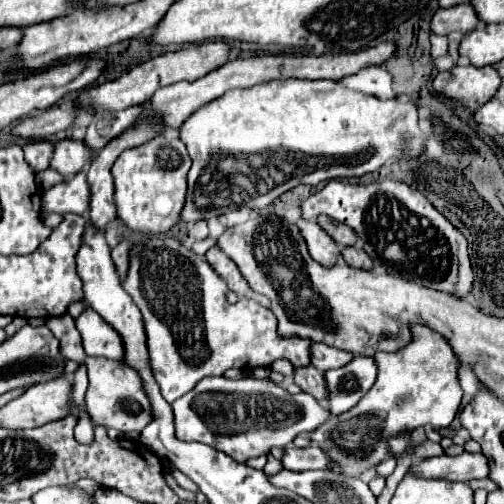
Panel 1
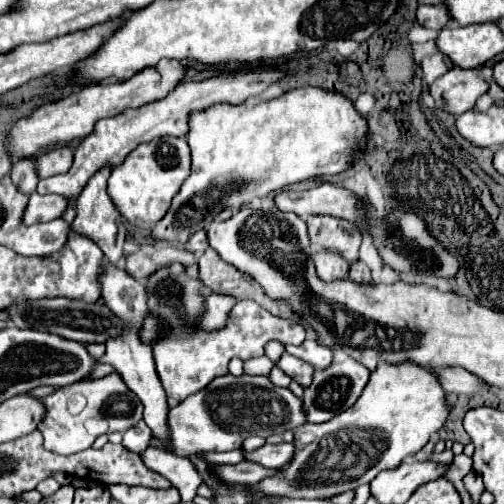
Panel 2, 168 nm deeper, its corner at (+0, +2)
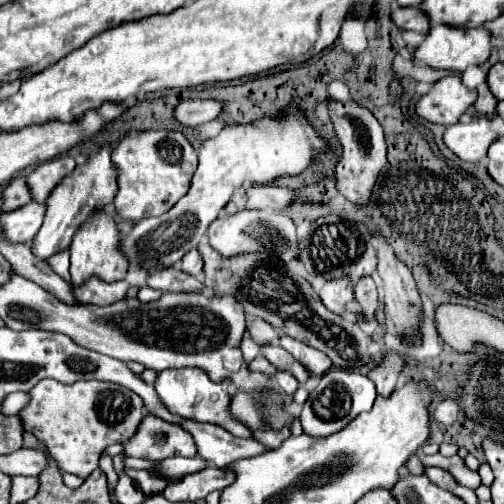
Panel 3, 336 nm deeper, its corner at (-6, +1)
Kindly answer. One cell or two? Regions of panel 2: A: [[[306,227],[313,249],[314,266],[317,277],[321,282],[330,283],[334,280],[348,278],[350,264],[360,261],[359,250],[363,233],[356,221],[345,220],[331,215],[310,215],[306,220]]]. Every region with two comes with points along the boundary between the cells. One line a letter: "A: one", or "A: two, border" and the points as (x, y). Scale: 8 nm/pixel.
A: two, border (313, 251), (322, 249), (336, 251), (349, 264)

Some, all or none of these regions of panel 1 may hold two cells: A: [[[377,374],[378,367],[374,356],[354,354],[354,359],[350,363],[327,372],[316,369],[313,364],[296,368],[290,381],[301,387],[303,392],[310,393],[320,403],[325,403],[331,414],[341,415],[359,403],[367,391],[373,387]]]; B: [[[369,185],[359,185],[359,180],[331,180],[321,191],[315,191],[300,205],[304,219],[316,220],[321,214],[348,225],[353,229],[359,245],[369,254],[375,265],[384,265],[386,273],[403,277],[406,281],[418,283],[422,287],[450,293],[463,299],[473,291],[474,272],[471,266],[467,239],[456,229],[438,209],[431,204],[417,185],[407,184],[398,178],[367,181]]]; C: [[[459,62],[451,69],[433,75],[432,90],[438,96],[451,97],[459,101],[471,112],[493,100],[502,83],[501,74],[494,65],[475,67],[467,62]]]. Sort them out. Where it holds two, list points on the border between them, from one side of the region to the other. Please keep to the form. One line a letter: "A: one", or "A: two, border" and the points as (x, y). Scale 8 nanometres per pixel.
A: two, border (325, 372), (324, 379), (328, 389), (328, 396), (325, 402)
B: one
C: one

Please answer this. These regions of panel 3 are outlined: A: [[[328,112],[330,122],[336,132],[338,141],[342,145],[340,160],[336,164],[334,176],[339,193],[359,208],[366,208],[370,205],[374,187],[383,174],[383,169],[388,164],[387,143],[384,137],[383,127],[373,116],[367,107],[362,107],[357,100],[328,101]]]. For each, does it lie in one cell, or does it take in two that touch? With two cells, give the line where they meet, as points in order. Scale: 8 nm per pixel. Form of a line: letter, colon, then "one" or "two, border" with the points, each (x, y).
A: one

